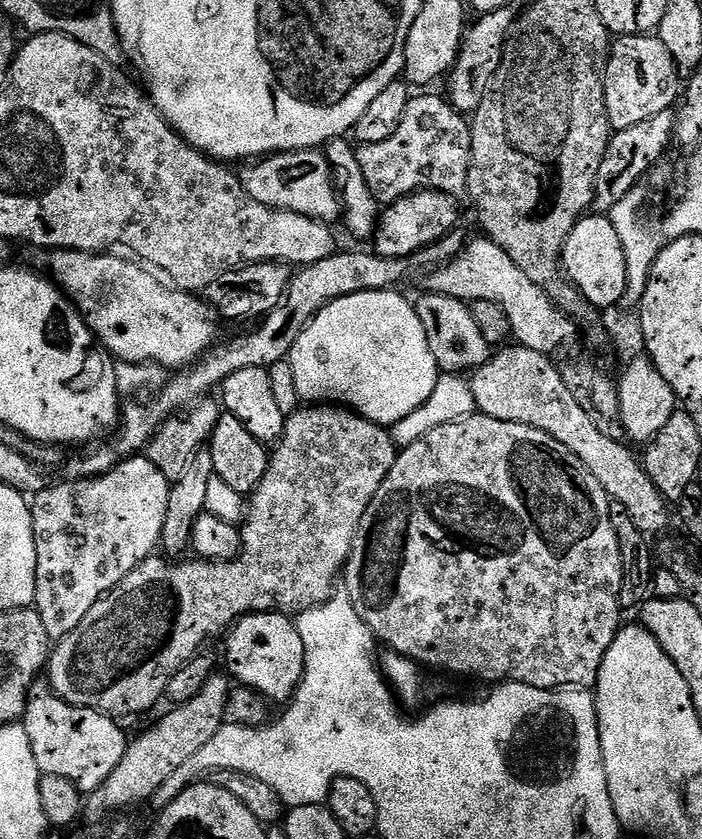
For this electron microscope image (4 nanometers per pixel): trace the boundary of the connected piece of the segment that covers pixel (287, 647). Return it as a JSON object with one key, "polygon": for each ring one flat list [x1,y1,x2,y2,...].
{"polygon":[[253,612,241,616,227,633,227,675,241,689,254,692,269,702,291,701,304,676,304,647,293,617,280,612]]}

